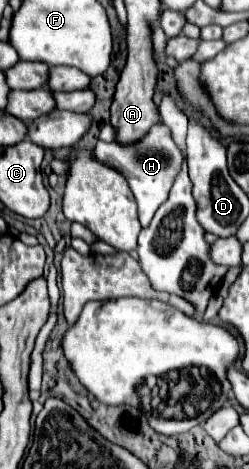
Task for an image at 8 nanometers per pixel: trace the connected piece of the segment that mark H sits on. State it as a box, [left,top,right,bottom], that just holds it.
[93,124,183,228]

